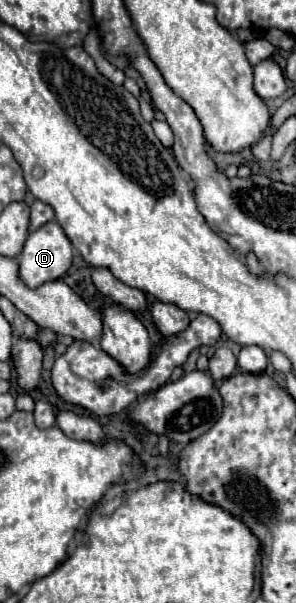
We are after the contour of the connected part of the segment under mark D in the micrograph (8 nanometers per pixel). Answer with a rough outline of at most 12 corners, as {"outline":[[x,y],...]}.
{"outline":[[53,220],[29,234],[19,276],[29,288],[59,280],[73,246]]}

